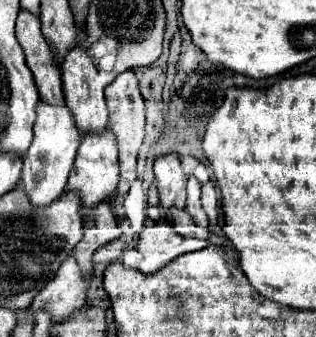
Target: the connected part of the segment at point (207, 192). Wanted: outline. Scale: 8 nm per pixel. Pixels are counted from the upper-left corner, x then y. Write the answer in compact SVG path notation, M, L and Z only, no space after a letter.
M206 182L202 186L202 208L208 214L210 226L214 228L218 224L218 216L220 216L220 204L218 204L218 192L214 188L212 182Z

